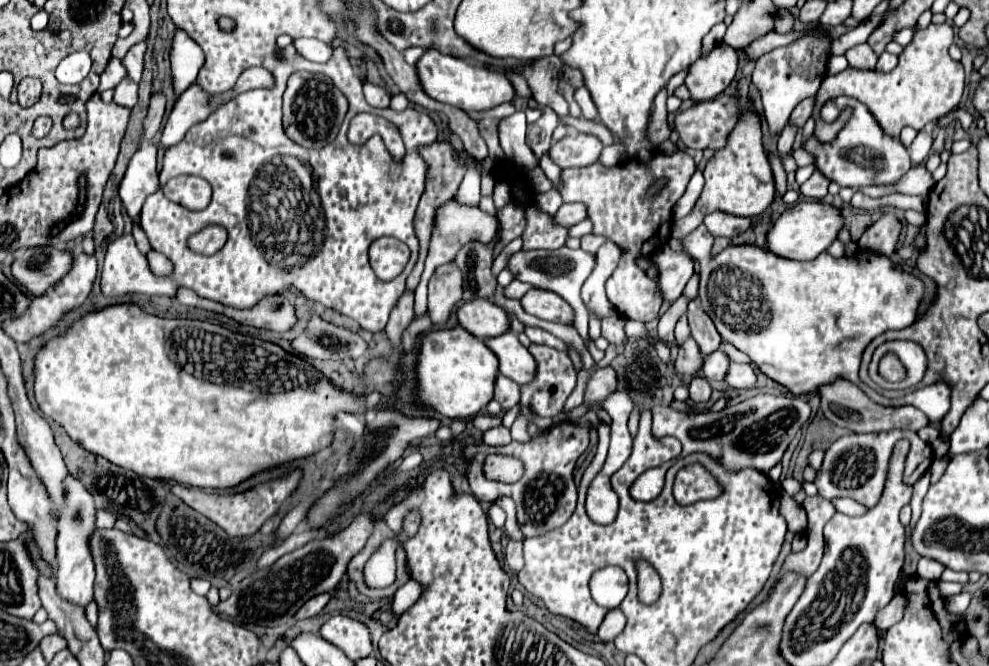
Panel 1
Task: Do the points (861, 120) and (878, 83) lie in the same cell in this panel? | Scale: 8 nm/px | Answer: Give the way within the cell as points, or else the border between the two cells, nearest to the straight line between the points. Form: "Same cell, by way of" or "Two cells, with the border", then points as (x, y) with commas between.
Two cells, with the border (843, 95), (857, 98), (857, 100), (865, 104), (869, 112), (875, 116), (877, 122), (881, 124), (881, 128), (887, 132)

